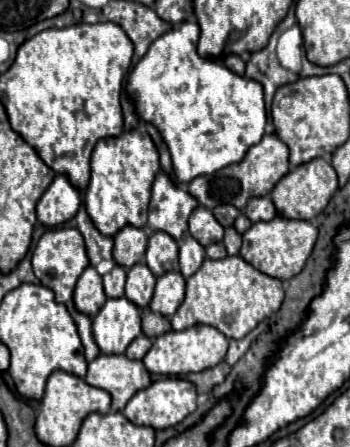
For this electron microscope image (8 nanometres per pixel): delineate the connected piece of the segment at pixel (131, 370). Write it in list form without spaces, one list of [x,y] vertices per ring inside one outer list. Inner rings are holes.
[[[98,355],[88,363],[84,381],[92,387],[104,389],[112,397],[112,411],[122,413],[126,403],[140,391],[146,389],[150,373],[142,361],[132,361],[126,355]]]

